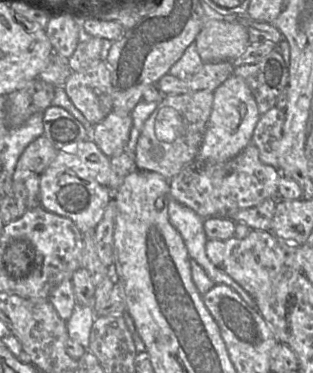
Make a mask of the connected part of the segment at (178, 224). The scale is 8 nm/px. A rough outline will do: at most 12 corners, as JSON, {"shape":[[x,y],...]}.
{"shape":[[170,195],[168,217],[190,260],[215,284],[234,289],[253,308],[253,296],[206,255],[204,220]]}

